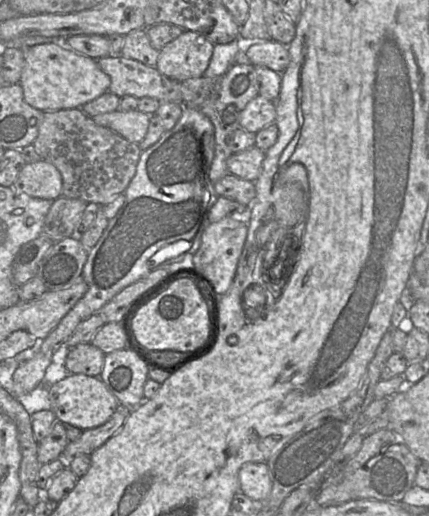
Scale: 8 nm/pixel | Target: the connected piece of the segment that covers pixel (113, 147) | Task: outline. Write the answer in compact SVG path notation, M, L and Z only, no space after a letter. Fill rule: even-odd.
M82 108L44 112L43 122L33 145L41 158L52 163L61 173L63 197L80 199L88 205L101 206L108 204L119 194L124 194L136 173L142 153L139 144L128 141L109 128L97 125Z

